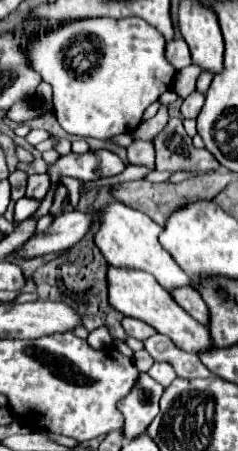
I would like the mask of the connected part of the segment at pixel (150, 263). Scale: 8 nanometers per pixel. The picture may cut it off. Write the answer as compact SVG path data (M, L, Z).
M112 202L104 206L102 212L104 216L100 216L100 230L94 236L94 242L104 252L104 258L108 260L108 264L124 270L144 270L152 274L158 280L158 284L162 284L166 290L190 286L188 276L184 276L184 272L176 268L176 262L172 260L172 256L168 256L168 252L158 242L158 236L164 230L162 226L150 220L144 212L134 210L122 202Z

